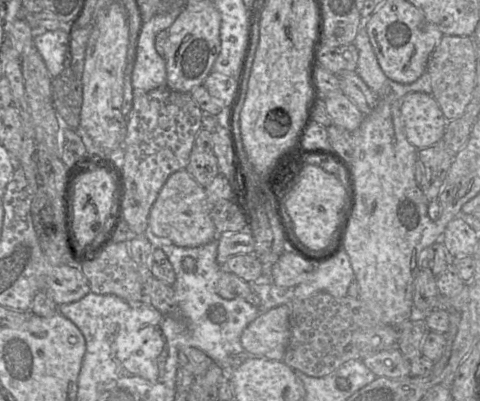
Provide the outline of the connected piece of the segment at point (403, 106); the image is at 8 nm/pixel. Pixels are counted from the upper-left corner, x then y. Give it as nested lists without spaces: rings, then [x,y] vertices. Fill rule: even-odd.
[[[410,92],[399,99],[399,110],[406,138],[416,149],[443,138],[448,120],[432,95]]]

